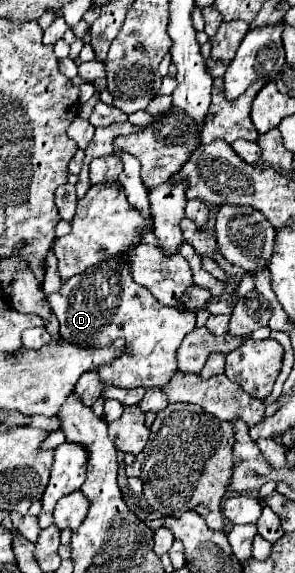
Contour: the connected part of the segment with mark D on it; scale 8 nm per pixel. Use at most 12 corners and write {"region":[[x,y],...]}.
{"region":[[125,255],[47,301],[63,339],[125,355],[105,385],[165,387],[195,313],[157,303]]}

